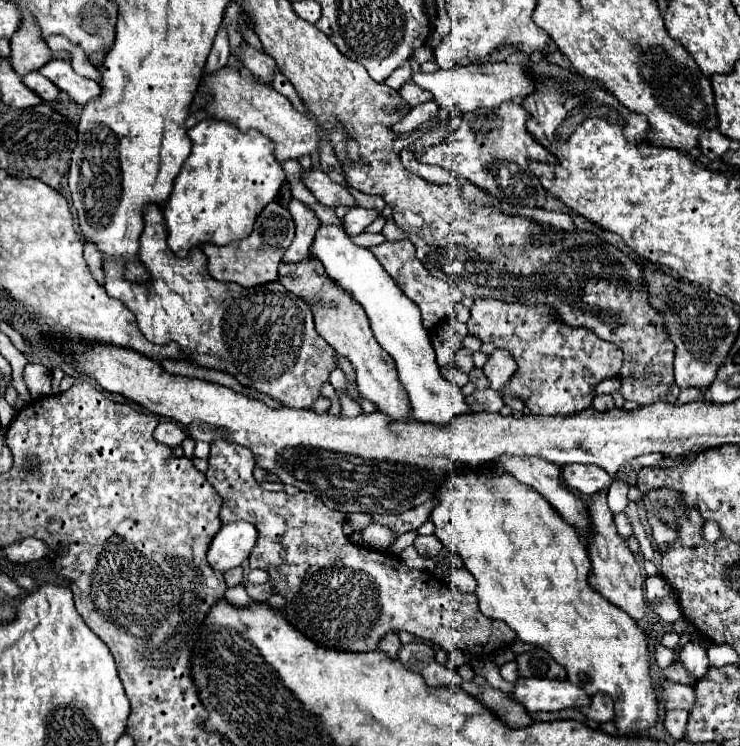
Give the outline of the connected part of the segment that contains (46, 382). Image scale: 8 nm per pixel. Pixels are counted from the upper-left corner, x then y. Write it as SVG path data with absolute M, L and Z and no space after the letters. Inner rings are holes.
M27 363L23 371L25 383L33 395L33 399L51 395L51 371L39 363Z

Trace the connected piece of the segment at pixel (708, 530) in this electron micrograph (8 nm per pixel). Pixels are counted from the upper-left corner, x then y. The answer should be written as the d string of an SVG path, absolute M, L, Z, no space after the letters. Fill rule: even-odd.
M705 521L705 525L703 525L701 533L703 533L703 539L705 539L705 541L709 541L709 543L715 543L715 541L719 541L719 539L723 537L723 535L721 535L719 525L717 525L717 523L713 523L713 521Z

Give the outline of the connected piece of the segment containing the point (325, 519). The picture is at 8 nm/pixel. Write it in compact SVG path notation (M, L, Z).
M227 441L211 443L209 469L205 475L207 481L223 497L223 507L219 515L221 521L231 523L243 519L257 527L259 537L249 555L249 565L251 569L265 569L269 573L273 593L285 597L285 619L307 639L329 649L349 653L375 651L379 641L389 631L407 631L415 637L441 645L444 651L459 649L467 653L479 653L487 651L489 645L495 651L513 643L515 631L503 621L481 615L481 611L477 609L475 593L463 593L451 581L437 579L429 571L409 569L395 555L383 555L381 551L351 543L341 529L345 515L341 511L325 507L323 501L311 493L287 495L285 491L265 491L253 479L253 453L249 451L249 447Z

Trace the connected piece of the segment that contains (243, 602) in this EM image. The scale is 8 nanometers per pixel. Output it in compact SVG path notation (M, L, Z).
M237 585L237 587L229 587L227 593L225 593L225 599L233 605L233 607L251 607L255 601L247 595L245 587L243 585Z

